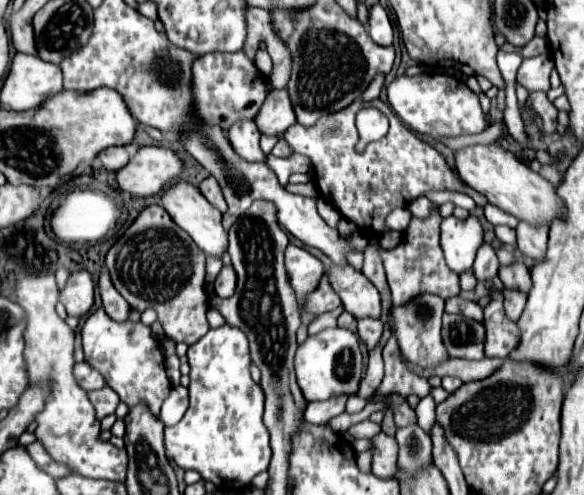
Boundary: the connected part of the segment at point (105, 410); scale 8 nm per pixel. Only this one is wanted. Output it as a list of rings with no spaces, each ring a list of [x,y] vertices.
[[[104,386],[100,390],[90,390],[88,398],[90,398],[90,402],[92,402],[94,410],[96,410],[98,420],[102,420],[108,414],[114,414],[114,410],[116,410],[116,406],[120,402],[118,394],[114,390],[110,390],[108,386]]]

